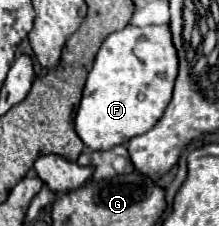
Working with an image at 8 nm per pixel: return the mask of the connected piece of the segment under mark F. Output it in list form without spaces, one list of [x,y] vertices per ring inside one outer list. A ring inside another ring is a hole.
[[[128,25],[108,35],[88,73],[74,119],[82,143],[92,151],[108,151],[150,131],[172,97],[176,73],[178,57],[170,41],[168,25],[148,25],[142,29]]]

